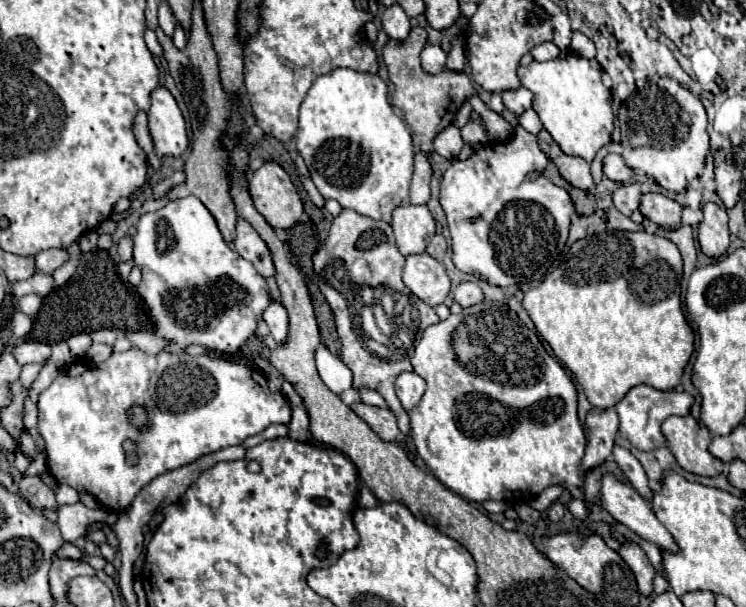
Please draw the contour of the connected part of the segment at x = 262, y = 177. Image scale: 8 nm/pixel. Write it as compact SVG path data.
M264 163L252 175L250 197L258 213L274 229L290 229L304 213L296 187L278 163Z

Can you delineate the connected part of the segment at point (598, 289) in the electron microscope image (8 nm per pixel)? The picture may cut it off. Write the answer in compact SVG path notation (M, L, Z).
M602 231L602 233L596 233L596 235L590 235L590 237L584 237L580 241L576 241L572 247L570 247L572 255L568 259L564 259L560 263L558 269L554 269L538 287L530 289L526 295L524 295L524 301L522 301L522 307L528 311L530 319L534 321L536 325L536 331L540 333L540 337L552 347L554 355L568 367L568 371L576 377L578 385L582 385L590 405L594 409L610 409L614 407L632 387L636 385L650 385L658 391L672 391L676 389L676 385L680 383L682 379L682 373L684 373L684 367L688 365L690 357L692 357L692 351L694 351L694 335L692 335L692 329L688 327L686 319L684 319L684 313L680 309L680 279L682 279L682 257L680 257L680 251L678 247L660 237L660 235L650 235L650 233L644 233L644 231L638 231L638 233L628 233L628 231Z

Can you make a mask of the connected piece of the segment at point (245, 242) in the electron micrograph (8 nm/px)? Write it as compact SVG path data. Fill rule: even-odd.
M240 219L238 225L236 225L234 251L240 257L244 257L246 261L250 261L262 277L272 277L274 275L272 257L270 257L270 251L266 247L266 243L258 237L258 233L252 229L252 225L248 225L244 219Z

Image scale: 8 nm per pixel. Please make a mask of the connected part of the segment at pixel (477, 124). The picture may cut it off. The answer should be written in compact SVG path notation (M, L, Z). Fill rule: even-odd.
M472 111L469 122L461 128L461 136L474 151L487 144L486 131L476 111Z

